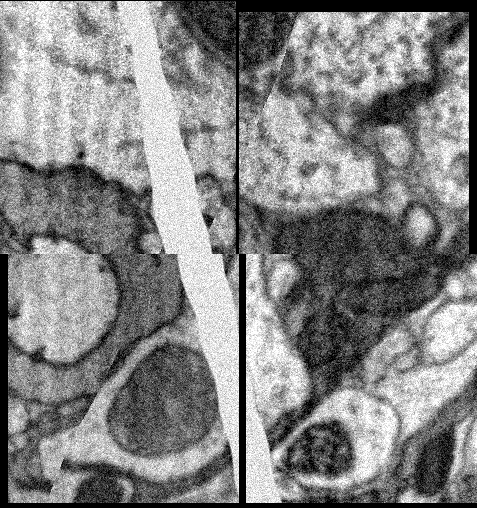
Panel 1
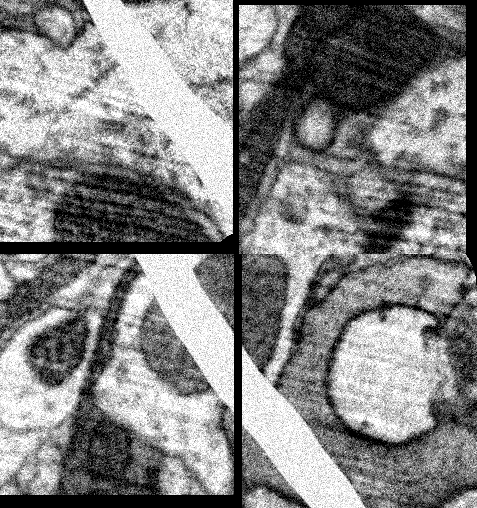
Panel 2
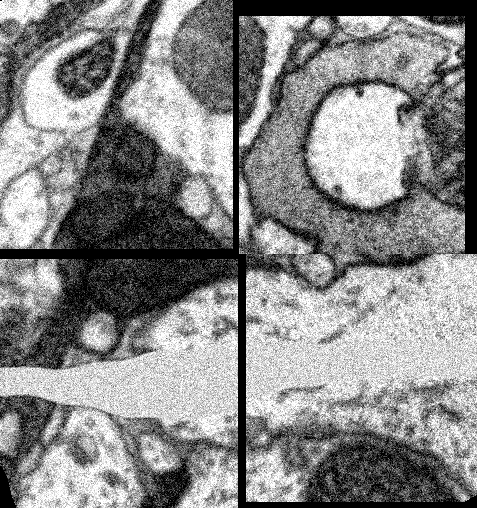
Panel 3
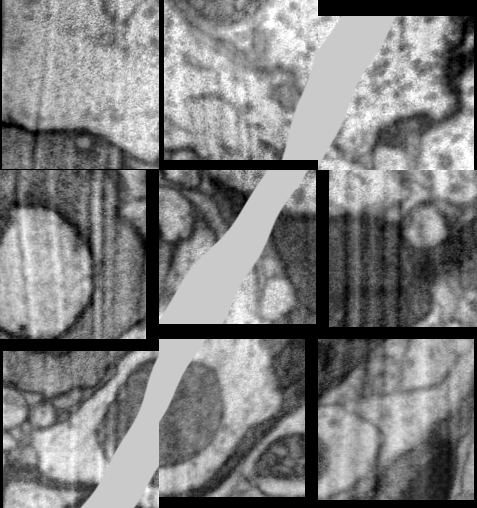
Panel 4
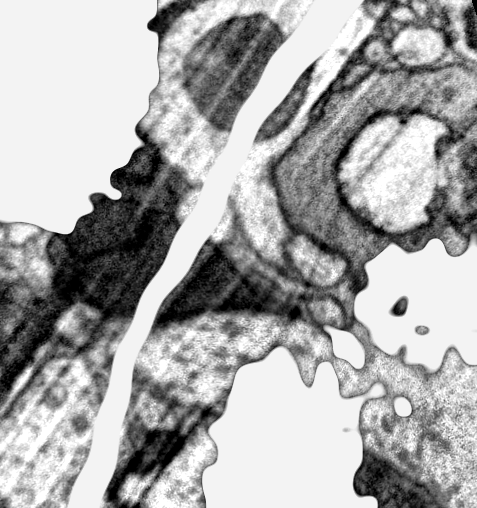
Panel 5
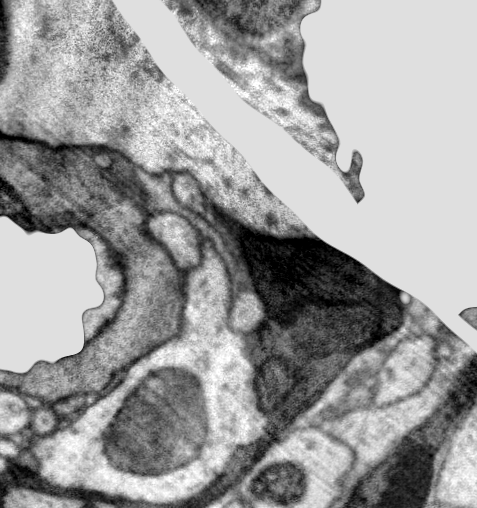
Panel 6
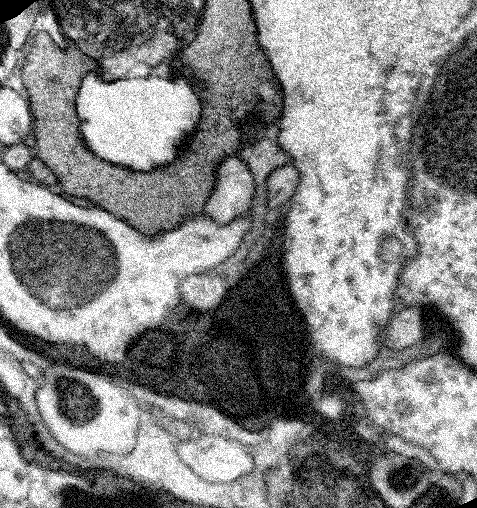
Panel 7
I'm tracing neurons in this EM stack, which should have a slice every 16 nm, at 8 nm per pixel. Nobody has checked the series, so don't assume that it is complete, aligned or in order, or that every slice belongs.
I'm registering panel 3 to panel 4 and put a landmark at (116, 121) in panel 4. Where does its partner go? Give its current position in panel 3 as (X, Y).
(393, 287)

